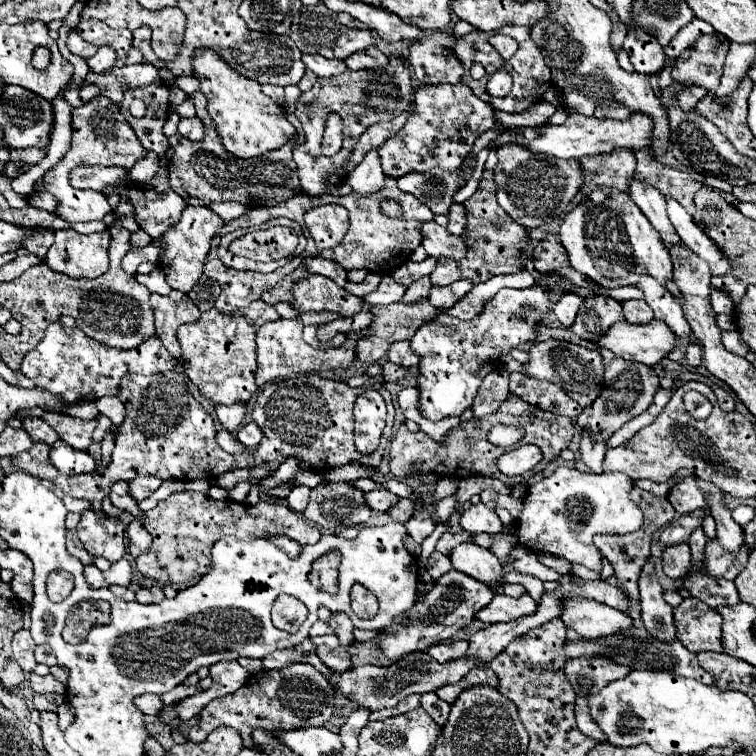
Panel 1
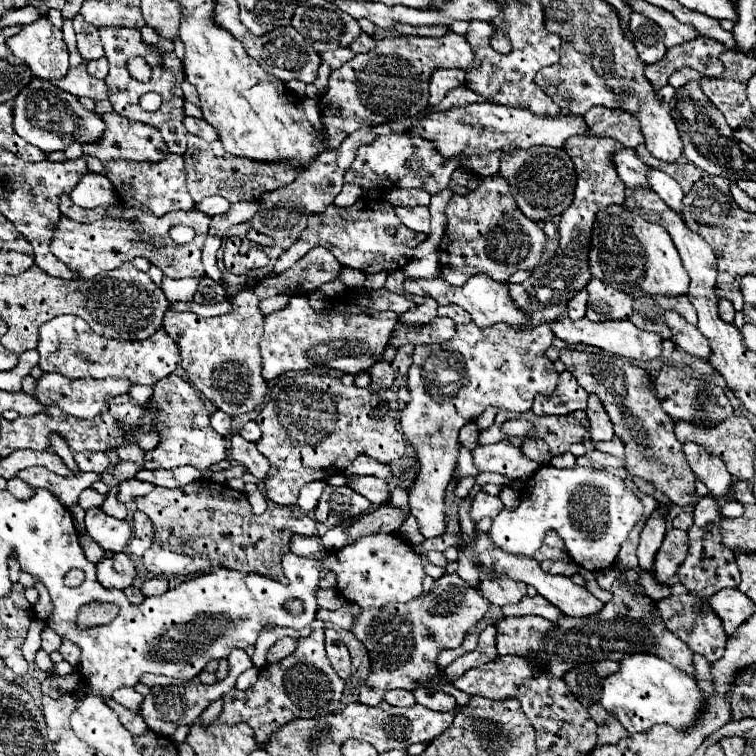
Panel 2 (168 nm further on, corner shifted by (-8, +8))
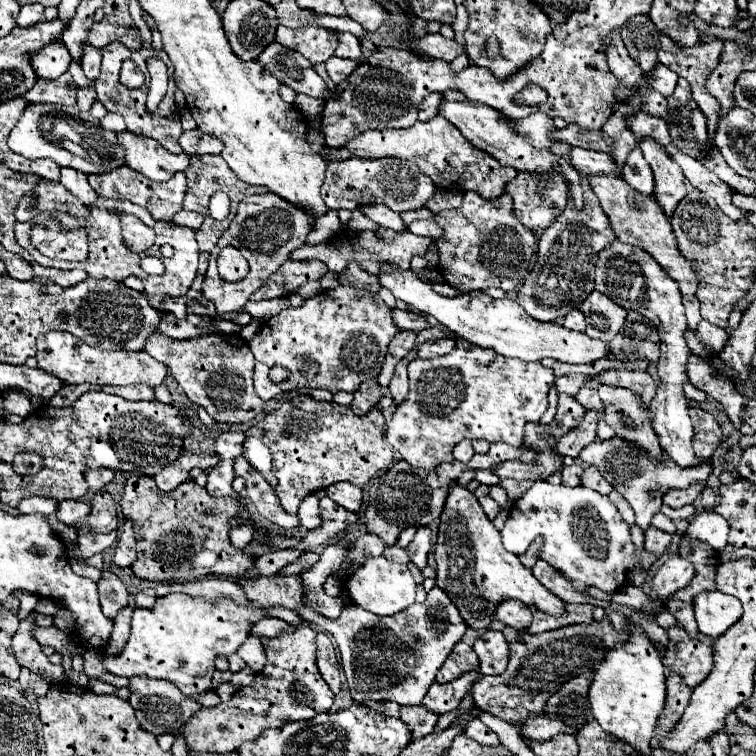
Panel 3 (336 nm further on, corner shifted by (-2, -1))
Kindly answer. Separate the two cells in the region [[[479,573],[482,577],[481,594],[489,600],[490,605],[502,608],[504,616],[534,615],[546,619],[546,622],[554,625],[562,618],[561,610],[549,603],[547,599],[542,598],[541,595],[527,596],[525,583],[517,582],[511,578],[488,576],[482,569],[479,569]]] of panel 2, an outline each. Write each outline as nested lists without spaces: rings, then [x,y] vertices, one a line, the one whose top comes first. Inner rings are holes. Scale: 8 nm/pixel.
[[[485,571],[481,573],[480,592],[489,600],[490,605],[503,608],[505,605],[521,602],[527,596],[527,585],[511,578],[497,578],[488,576]]]
[[[541,595],[526,596],[519,603],[505,605],[502,613],[506,617],[534,615],[546,619],[546,622],[554,625],[562,618],[561,610],[549,603],[547,599],[542,598]]]

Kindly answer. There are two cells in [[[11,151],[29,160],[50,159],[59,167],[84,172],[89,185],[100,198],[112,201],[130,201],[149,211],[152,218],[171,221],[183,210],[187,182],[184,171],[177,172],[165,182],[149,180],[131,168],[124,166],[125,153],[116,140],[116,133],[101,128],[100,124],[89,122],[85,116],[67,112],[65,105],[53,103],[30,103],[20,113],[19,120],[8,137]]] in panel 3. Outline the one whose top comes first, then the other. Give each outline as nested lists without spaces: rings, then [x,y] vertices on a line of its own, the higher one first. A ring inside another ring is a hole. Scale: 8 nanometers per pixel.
[[[30,103],[25,107],[17,124],[9,133],[8,145],[11,151],[29,160],[50,159],[59,167],[69,167],[87,175],[114,171],[118,166],[124,166],[126,159],[124,150],[116,140],[115,132],[101,128],[100,124],[95,122],[89,122],[85,116],[81,118],[67,112],[65,105],[53,103]]]
[[[118,166],[114,171],[88,175],[88,182],[100,198],[112,199],[112,201],[130,201],[132,204],[147,209],[155,220],[169,222],[177,212],[184,209],[183,201],[187,190],[184,171],[177,172],[165,182],[157,182],[149,180],[127,166]]]

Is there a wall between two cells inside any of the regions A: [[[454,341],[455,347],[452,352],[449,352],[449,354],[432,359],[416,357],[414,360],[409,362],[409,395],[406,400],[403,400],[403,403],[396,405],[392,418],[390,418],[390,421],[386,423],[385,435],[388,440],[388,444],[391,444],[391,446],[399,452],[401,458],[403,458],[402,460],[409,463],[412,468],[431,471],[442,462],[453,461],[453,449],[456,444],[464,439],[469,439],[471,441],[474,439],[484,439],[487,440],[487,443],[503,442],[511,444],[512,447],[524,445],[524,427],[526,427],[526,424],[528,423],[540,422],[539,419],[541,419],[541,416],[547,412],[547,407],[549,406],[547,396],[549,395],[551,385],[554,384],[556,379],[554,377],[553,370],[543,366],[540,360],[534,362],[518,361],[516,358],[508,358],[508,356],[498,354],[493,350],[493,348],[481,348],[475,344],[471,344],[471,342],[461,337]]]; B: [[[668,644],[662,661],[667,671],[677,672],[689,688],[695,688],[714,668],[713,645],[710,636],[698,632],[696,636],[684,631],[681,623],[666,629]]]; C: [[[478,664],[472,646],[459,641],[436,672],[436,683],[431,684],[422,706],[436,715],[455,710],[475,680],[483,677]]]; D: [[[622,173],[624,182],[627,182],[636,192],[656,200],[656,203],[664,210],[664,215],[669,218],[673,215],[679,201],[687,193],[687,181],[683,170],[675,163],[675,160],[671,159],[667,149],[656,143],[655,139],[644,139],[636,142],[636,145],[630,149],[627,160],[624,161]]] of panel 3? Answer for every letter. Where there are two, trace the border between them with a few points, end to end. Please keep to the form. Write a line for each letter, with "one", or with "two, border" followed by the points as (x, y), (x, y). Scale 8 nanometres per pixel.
A: one
B: one
C: two, border (478, 665), (449, 682), (436, 683)
D: two, border (636, 144), (650, 167), (654, 180), (654, 195), (656, 199)

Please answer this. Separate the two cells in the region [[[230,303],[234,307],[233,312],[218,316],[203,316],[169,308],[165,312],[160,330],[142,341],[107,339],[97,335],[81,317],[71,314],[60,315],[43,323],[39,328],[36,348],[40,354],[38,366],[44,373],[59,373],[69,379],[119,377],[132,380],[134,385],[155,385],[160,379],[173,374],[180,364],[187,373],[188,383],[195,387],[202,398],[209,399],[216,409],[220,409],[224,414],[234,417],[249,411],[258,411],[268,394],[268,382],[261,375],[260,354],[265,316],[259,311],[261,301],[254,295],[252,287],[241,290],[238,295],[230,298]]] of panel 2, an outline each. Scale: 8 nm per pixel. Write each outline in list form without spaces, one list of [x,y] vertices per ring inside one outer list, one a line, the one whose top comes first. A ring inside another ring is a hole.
[[[248,287],[230,298],[230,303],[234,307],[233,312],[218,316],[203,316],[190,311],[181,312],[169,308],[165,312],[160,330],[169,335],[170,339],[176,343],[178,355],[181,356],[180,365],[187,373],[188,383],[195,387],[202,398],[209,399],[217,407],[216,409],[234,417],[262,408],[266,394],[268,394],[268,382],[261,375],[260,341],[263,336],[265,319],[265,316],[259,311],[261,301],[257,295],[254,295],[252,287]]]
[[[71,314],[43,323],[36,349],[40,354],[38,366],[44,373],[59,373],[69,379],[119,377],[132,380],[134,385],[157,384],[173,374],[181,361],[176,343],[162,330],[142,341],[107,339],[97,335],[81,317]]]

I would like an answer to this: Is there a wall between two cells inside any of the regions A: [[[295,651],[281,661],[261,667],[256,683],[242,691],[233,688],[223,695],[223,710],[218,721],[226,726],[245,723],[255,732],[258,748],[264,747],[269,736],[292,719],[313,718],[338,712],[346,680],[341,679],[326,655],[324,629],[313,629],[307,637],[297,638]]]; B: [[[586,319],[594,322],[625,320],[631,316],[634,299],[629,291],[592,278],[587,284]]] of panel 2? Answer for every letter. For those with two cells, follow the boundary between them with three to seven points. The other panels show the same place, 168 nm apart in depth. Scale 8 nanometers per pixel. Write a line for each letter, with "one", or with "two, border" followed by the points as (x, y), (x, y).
A: one
B: one

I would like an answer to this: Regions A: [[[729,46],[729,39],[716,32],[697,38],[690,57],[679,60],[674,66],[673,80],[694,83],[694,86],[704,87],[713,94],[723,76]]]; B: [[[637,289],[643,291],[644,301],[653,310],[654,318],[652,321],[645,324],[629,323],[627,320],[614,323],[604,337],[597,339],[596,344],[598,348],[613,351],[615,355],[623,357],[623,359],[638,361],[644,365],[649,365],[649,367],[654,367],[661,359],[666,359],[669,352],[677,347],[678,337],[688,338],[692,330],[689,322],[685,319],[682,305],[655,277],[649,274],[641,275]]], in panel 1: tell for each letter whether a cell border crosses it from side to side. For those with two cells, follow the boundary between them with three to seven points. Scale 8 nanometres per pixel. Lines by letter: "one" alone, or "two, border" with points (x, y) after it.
A: one
B: two, border (654, 318), (661, 319), (678, 336)

